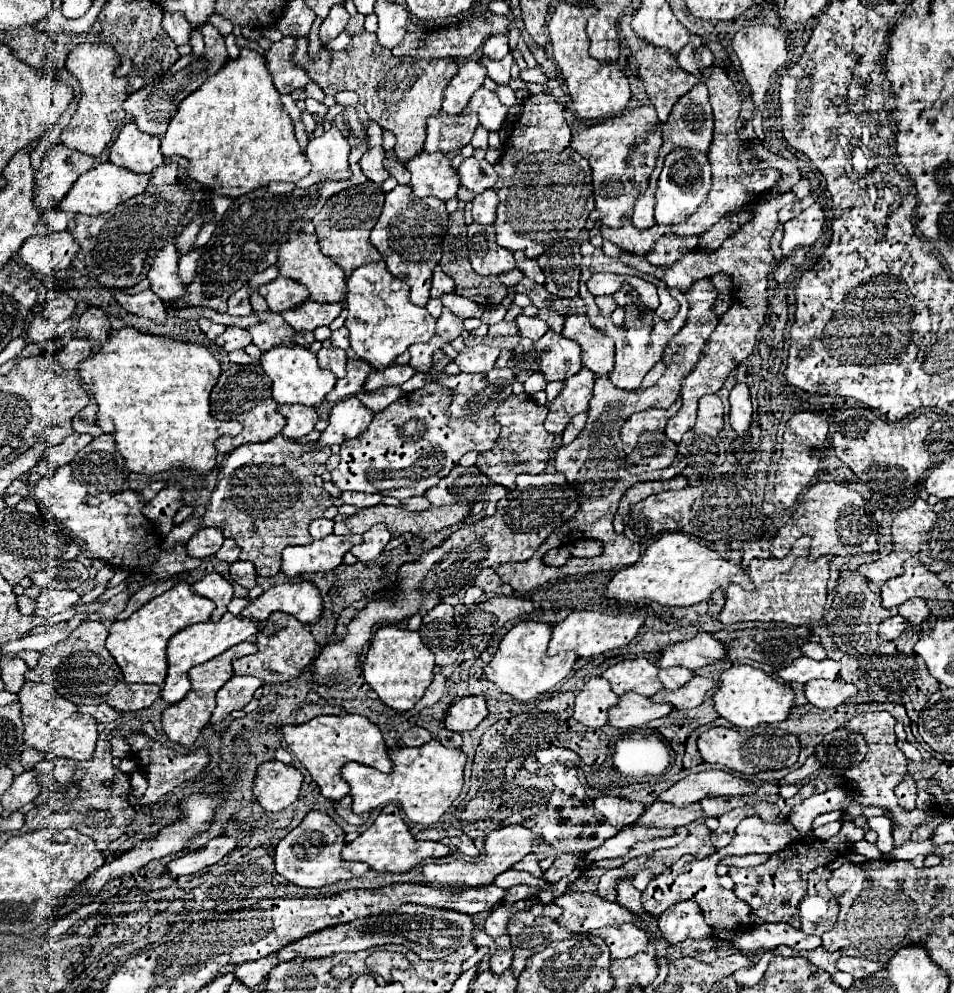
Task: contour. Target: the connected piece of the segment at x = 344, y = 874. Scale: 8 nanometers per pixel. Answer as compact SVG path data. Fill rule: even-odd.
M310 811L302 823L292 829L278 845L274 853L276 861L276 871L288 879L290 883L298 887L324 887L330 883L336 883L340 879L354 879L362 877L370 867L366 863L354 863L354 861L344 861L340 857L342 847L346 845L342 827L328 817L322 811Z

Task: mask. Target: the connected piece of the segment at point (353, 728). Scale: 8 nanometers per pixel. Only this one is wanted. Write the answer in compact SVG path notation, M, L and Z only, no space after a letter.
M322 715L302 725L284 725L282 735L290 751L318 783L320 793L330 801L340 801L348 793L348 785L342 777L342 767L348 761L360 761L382 773L392 773L394 769L382 739L382 731L364 715Z

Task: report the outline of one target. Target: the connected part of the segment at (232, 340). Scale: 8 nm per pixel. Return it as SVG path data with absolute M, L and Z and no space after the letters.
M226 327L226 331L220 337L216 337L216 345L222 347L224 351L244 349L250 343L252 343L250 331L242 329L242 327Z

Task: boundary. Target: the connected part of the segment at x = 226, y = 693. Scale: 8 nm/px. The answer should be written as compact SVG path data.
M232 675L224 687L216 693L216 709L212 713L212 721L210 723L218 723L222 721L228 713L242 709L254 695L254 691L262 685L262 681L258 677L252 675Z

